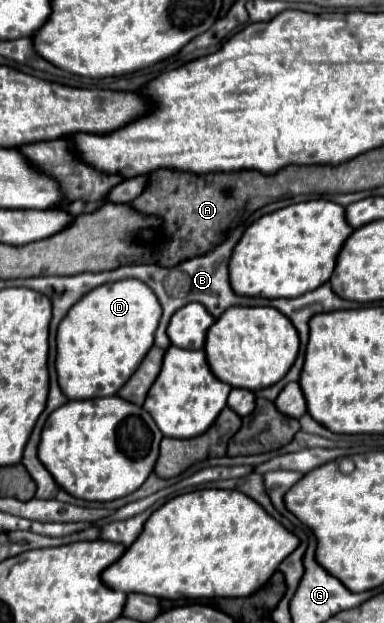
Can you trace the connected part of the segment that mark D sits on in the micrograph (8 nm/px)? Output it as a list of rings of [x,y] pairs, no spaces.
[[[139,279],[105,283],[83,295],[57,329],[55,367],[61,391],[69,399],[115,395],[151,349],[159,317],[161,305],[155,293]]]

